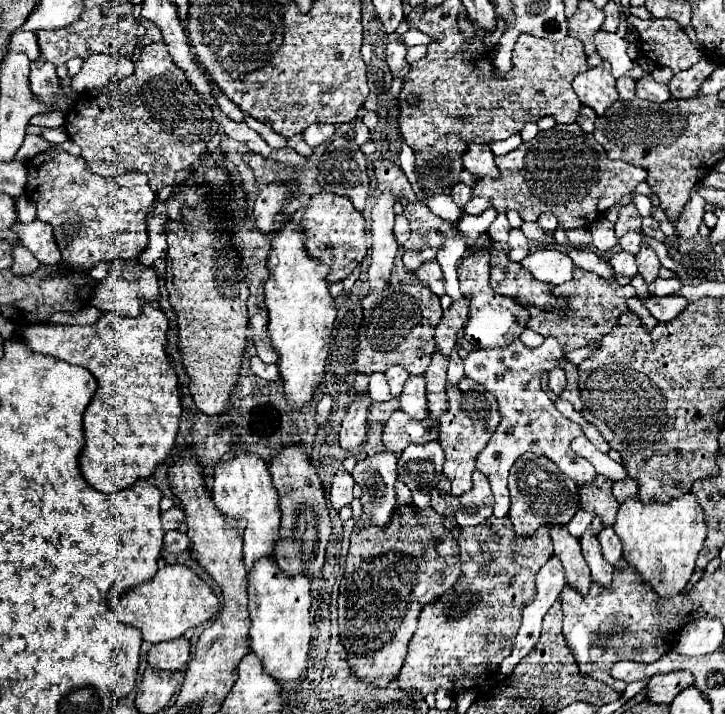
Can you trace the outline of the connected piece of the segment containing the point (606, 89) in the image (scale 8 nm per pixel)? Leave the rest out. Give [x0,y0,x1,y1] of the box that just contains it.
[572,62,618,116]

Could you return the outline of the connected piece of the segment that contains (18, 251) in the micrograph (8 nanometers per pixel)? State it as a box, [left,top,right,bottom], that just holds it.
[12,244,40,276]

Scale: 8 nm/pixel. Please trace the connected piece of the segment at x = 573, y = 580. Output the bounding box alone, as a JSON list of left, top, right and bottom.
[550,528,590,594]

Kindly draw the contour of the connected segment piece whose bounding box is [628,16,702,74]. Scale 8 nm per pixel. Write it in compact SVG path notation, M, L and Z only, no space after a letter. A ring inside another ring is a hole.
M628 16L628 24L640 34L640 52L658 66L668 66L674 74L688 70L702 58L688 34L670 18L640 20Z

